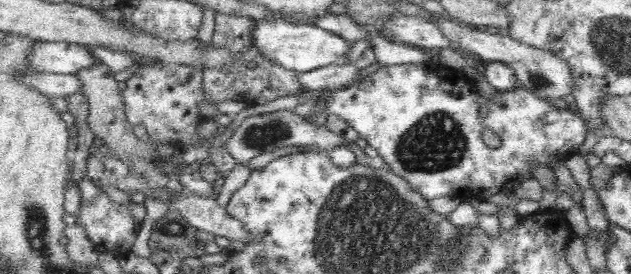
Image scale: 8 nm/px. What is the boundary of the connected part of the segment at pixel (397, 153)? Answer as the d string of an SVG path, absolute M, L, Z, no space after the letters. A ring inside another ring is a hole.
M410 62L396 65L387 65L381 67L376 73L370 74L365 79L347 86L344 89L336 90L316 90L307 89L304 86L300 86L297 91L291 91L291 93L285 93L285 95L305 95L309 93L309 99L315 105L323 105L325 107L324 113L331 114L341 119L344 119L351 127L353 127L361 138L368 142L368 145L378 150L378 155L389 165L388 169L391 169L393 173L404 177L409 183L417 190L419 190L428 200L437 199L437 197L449 195L451 197L459 197L462 200L481 199L481 201L487 201L491 197L495 197L497 193L503 192L505 194L515 193L515 189L520 185L523 185L525 181L531 181L536 179L535 170L538 170L539 166L548 166L553 161L565 161L567 157L578 153L579 147L581 147L586 139L586 128L583 118L578 113L571 112L570 110L564 110L551 104L548 100L541 99L537 95L531 93L526 87L523 87L520 83L511 89L507 89L501 92L493 93L493 97L483 97L481 91L478 90L477 83L468 77L462 70L450 70L446 66L441 66L439 63L433 62ZM481 109L487 109L487 116L481 118L479 111ZM488 128L492 132L495 132L501 138L501 145L499 147L487 147L482 139L482 130Z

